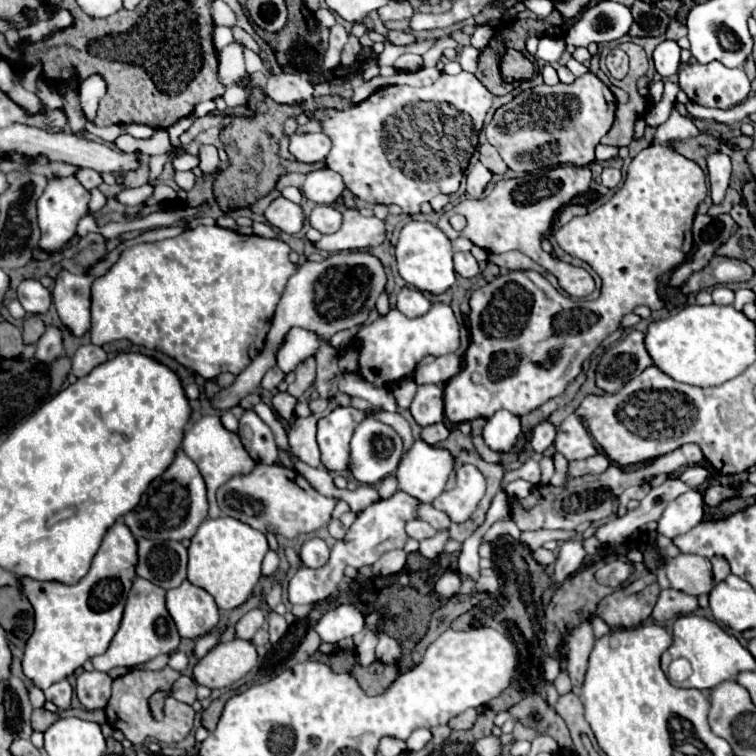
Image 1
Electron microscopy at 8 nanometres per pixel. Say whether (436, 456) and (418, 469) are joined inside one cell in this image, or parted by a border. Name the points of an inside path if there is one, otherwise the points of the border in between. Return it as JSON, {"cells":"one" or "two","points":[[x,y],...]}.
{"cells":"one","points":[[425,460]]}

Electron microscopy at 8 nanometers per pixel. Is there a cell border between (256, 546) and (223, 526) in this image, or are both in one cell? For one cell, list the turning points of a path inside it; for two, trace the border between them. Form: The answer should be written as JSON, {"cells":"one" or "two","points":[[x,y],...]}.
{"cells":"one","points":[[251,548]]}

